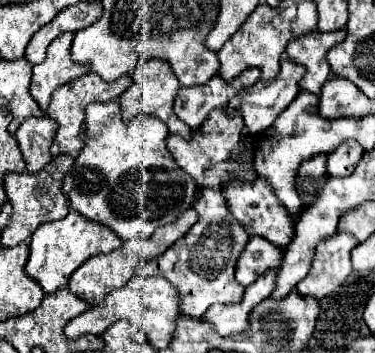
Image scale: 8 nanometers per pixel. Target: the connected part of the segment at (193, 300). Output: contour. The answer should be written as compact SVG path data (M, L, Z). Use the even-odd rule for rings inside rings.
M225 160L223 164L215 164L207 168L207 172L199 178L201 192L195 200L195 210L199 214L199 220L195 226L177 240L163 256L151 260L145 264L147 276L165 276L177 290L181 298L181 314L187 316L203 316L209 306L221 302L221 304L237 304L243 298L245 288L235 280L235 264L247 246L247 240L251 240L249 232L229 214L227 200L223 198L221 190L225 184L233 182L253 182L255 166L251 160L247 164L235 164L235 160Z

